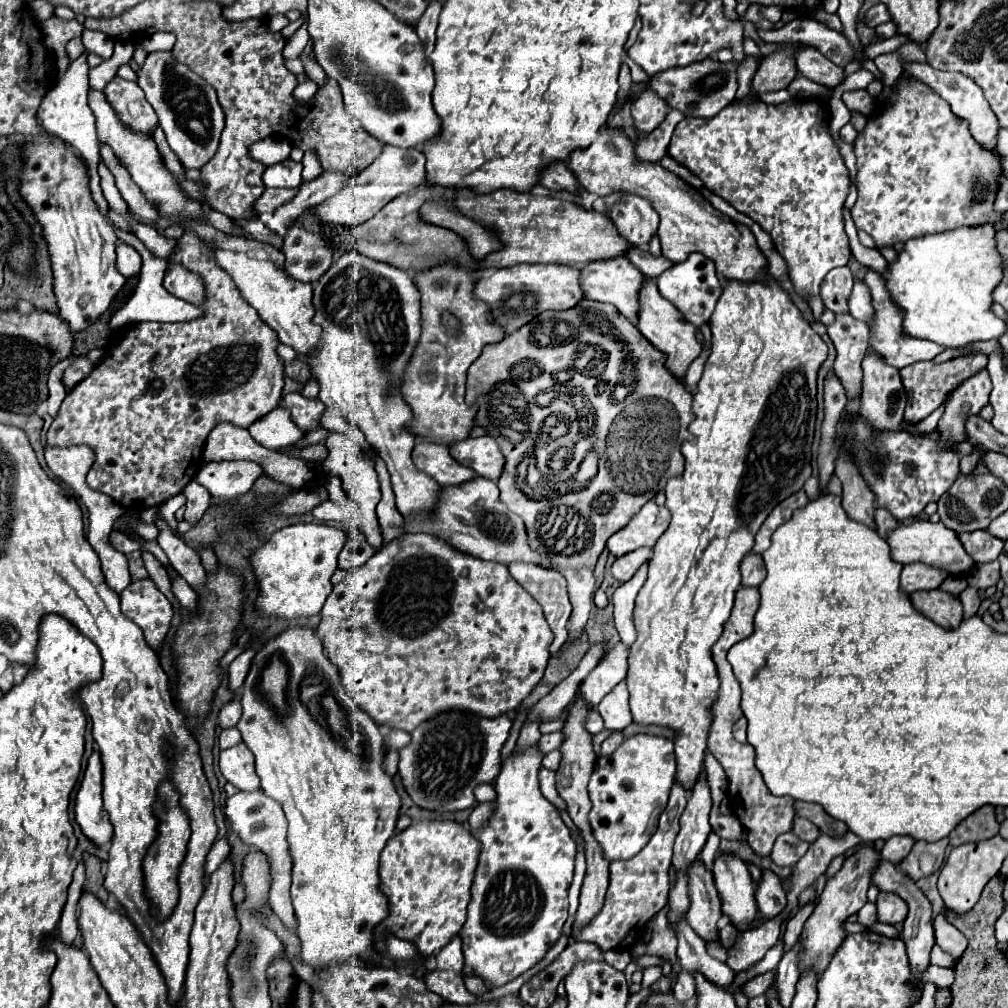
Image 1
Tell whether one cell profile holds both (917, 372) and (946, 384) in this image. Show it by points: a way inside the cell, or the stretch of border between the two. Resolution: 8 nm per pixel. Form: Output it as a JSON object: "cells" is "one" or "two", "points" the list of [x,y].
{"cells":"one","points":[[926,366]]}

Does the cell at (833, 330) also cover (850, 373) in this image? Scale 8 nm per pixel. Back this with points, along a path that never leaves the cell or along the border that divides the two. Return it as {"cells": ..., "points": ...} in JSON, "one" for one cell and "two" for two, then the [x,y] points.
{"cells":"one","points":[[843,358]]}

